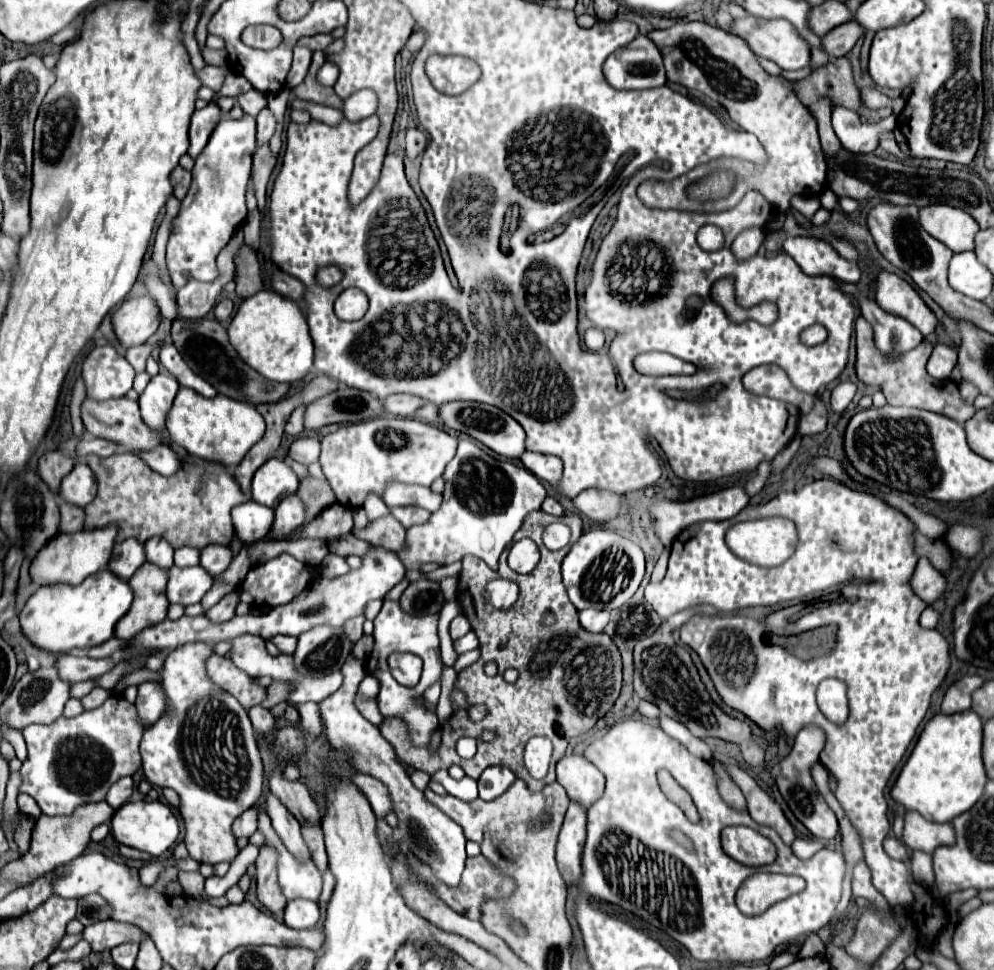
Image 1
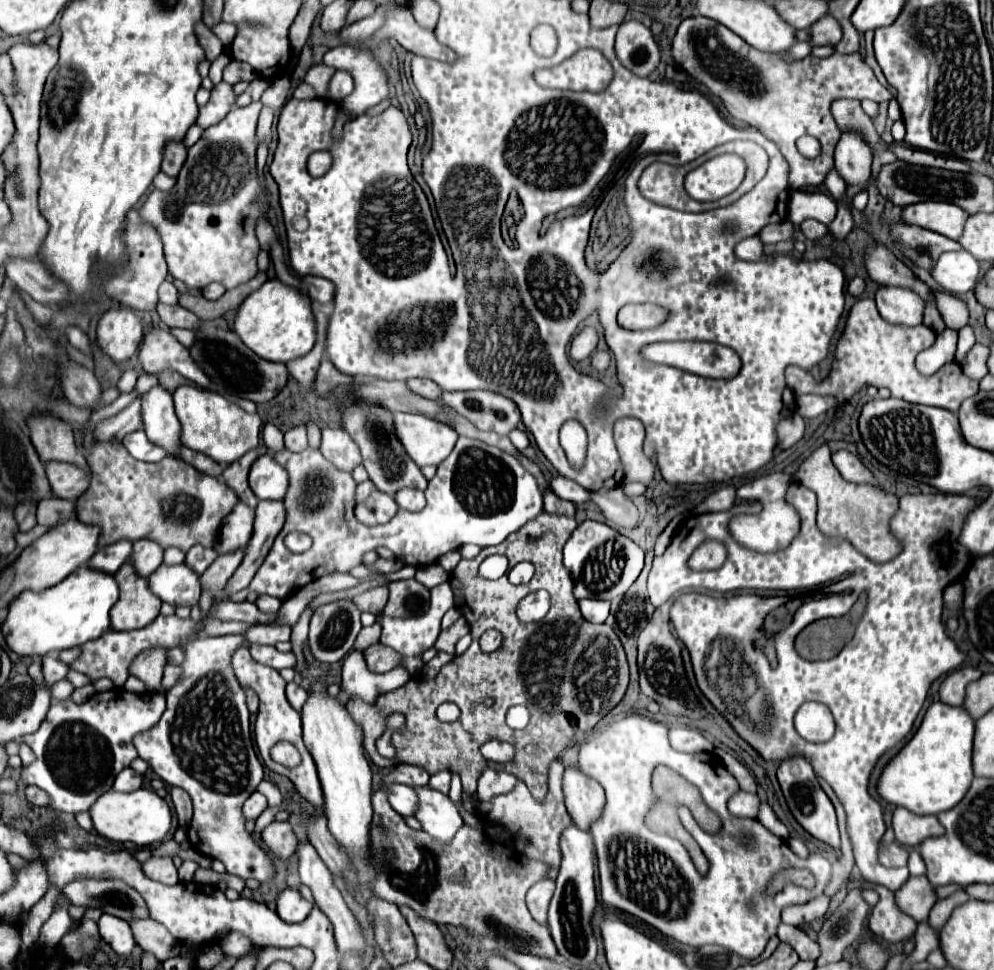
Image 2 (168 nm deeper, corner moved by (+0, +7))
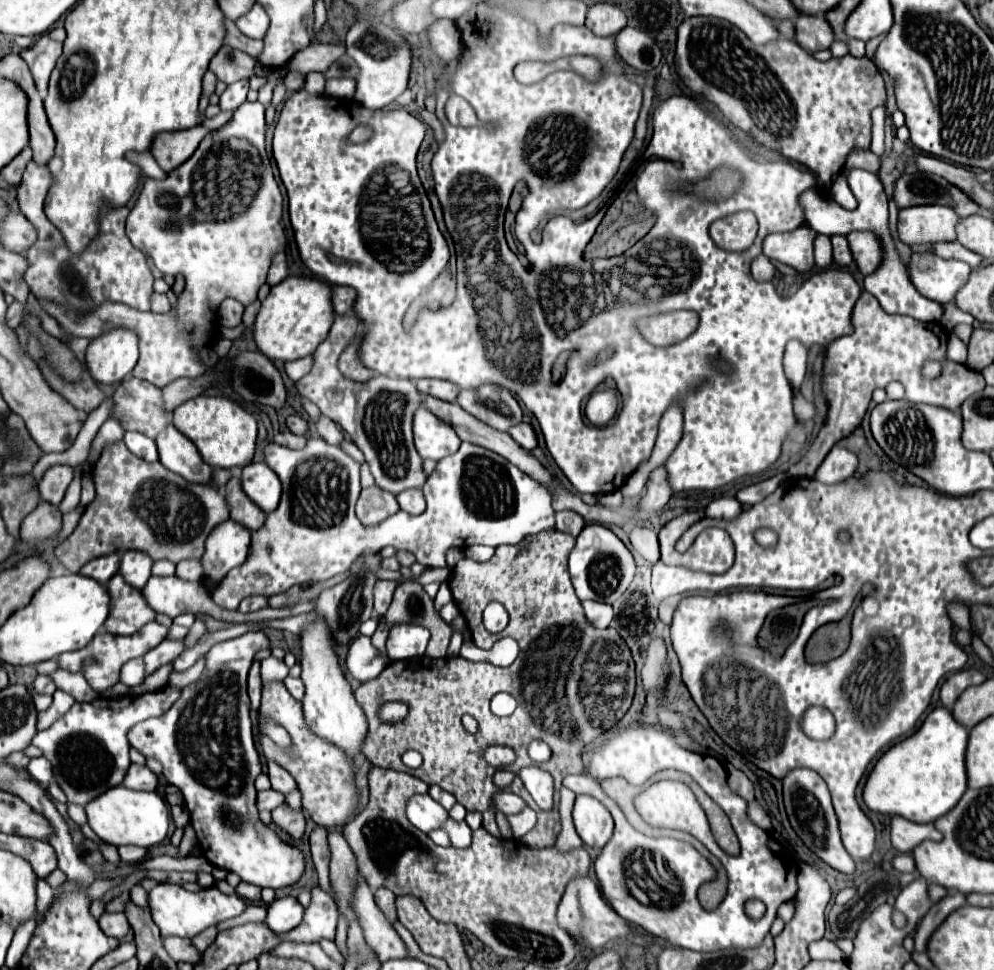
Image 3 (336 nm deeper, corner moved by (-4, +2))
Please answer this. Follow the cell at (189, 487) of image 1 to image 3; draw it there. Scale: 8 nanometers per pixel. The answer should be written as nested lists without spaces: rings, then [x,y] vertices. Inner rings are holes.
[[[123,441],[103,447],[101,457],[93,465],[93,483],[95,483],[95,499],[87,505],[75,531],[55,549],[57,559],[71,573],[77,573],[87,561],[95,557],[121,553],[129,549],[145,551],[153,561],[167,559],[179,563],[183,559],[199,559],[203,555],[207,535],[213,531],[215,525],[229,519],[227,501],[223,499],[223,495],[219,495],[215,487],[185,483],[185,479],[167,471],[159,461],[147,463],[135,457],[131,451],[127,451]]]

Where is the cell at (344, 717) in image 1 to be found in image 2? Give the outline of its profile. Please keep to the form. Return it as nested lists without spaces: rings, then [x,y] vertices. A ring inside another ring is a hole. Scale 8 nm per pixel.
[[[413,786],[413,790],[419,798],[415,818],[421,822],[421,828],[435,840],[449,844],[463,826],[455,804],[449,800],[449,796],[433,790],[431,786]]]

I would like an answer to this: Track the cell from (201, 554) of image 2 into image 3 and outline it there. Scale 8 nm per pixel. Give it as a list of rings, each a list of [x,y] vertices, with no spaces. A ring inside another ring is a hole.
[[[189,559],[189,561],[179,561],[177,563],[177,571],[175,575],[183,581],[201,581],[203,579],[203,567],[197,559]]]

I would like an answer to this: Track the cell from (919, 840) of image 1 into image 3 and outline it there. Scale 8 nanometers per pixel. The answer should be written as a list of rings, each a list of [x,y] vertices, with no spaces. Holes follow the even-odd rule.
[[[893,817],[891,819],[891,845],[901,851],[901,853],[911,853],[921,841],[931,839],[931,841],[941,841],[941,833],[933,827],[933,823],[913,823],[903,817]]]

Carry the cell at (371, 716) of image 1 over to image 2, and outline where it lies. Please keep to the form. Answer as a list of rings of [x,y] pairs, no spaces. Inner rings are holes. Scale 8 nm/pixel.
[[[353,650],[343,660],[341,688],[349,694],[349,698],[359,698],[367,704],[375,704],[375,700],[381,694],[387,694],[387,692],[403,686],[407,682],[407,678],[411,678],[411,676],[401,666],[397,666],[395,670],[385,672],[385,674],[375,674],[375,672],[367,670],[367,666],[363,662],[363,654]]]

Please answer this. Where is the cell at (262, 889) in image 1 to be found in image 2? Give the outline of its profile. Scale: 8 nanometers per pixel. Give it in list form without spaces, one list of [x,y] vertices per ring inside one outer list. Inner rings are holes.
[[[271,822],[261,834],[265,846],[279,858],[287,860],[295,852],[295,832],[287,822]]]

